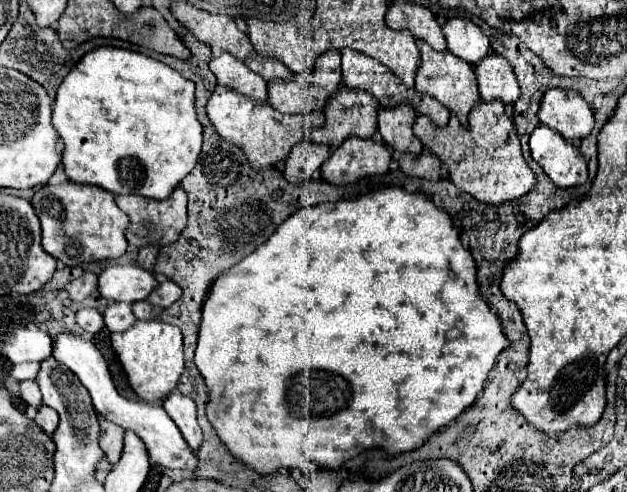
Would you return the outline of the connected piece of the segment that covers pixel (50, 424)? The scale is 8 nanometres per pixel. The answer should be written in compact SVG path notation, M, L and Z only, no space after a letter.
M42 406L42 408L38 410L34 422L50 436L50 434L56 430L56 426L58 426L58 414L56 414L56 410L52 410L52 408L48 408L48 406Z

